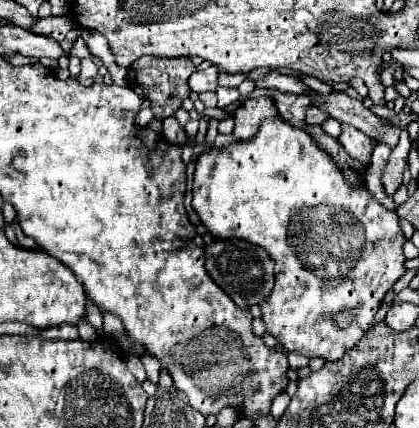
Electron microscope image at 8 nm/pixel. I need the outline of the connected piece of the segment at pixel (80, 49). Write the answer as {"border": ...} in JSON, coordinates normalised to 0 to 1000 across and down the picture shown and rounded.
{"border":[[[184,91],[184,96],[179,96],[179,105],[169,110],[169,129],[189,133],[189,138],[212,133],[212,138],[222,138],[232,152],[246,152],[246,147],[241,147],[241,138],[236,138],[236,133],[227,133],[227,129],[212,119],[212,110],[203,105],[203,96],[198,96],[198,91]]]}

